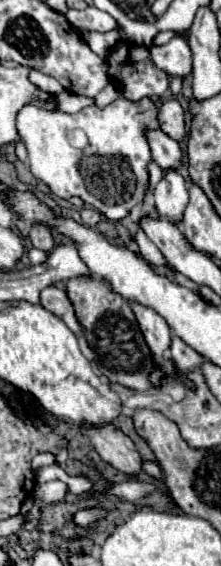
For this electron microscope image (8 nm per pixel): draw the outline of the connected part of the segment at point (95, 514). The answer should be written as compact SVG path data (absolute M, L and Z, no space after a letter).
M90 509L90 511L78 511L76 517L74 517L74 521L76 521L76 525L78 525L80 529L88 531L94 521L104 519L104 517L106 517L106 511L104 511L104 509Z

